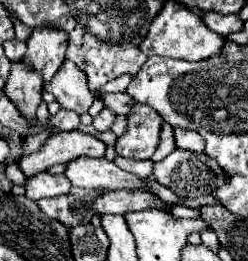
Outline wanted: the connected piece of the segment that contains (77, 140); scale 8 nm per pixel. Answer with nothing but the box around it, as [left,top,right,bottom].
[19,130,105,178]

